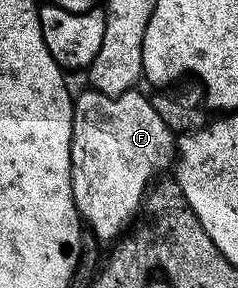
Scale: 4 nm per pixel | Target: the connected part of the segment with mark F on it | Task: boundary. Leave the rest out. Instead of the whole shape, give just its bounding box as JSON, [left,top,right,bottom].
[71,90,175,242]

